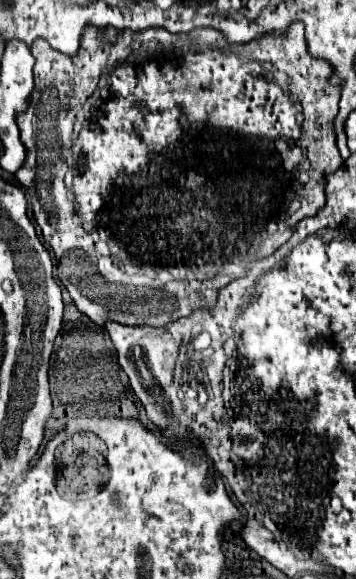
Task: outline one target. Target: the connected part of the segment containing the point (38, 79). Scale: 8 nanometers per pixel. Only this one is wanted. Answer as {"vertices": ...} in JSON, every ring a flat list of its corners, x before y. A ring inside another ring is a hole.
{"vertices":[[292,23,288,27,288,31,282,33,266,33,250,43,228,43,224,39,224,35,218,29,192,29,188,35,186,33,170,33,162,27,148,27,144,31,126,31,126,29,114,29,114,27,92,27,88,25,82,33,82,41,80,41,80,49,74,57,66,57,64,53,52,49,46,39,36,39,30,47,36,65,34,65,34,91,28,99,28,109,18,115,16,123,20,129,20,139,26,147,26,161,20,167,20,171,16,171,16,179,20,181,22,187,26,187,30,197,52,197,52,209,44,209,42,203,36,199,32,203,34,209,34,217,36,223,40,225,46,243,52,247,58,263,58,279,60,283,68,289,72,301,76,303,78,311,82,311,84,315,88,315,96,325,102,325,106,321,118,321,122,325,166,325,170,321,176,321,184,315,190,315,194,309,210,309,216,303,218,291,222,287,226,287,230,281,244,277,248,271,248,263,228,263,230,255,238,255,244,261,252,261,252,259,260,259,260,257,268,257,270,253,274,253,280,245,284,245,290,235,292,229,296,227,298,221,302,221,304,217,312,217,316,215,318,209,312,207,314,199,310,199,310,203,304,203,304,189,306,189,306,179,310,175,310,165,304,161,306,151,312,149,312,133,314,131,332,131,332,119,336,109,336,101,340,97,340,87,328,83,332,79,334,67,332,63,328,63,326,59,316,59,312,57,312,53,308,51,306,45,306,37,304,37,304,23],[60,91,64,91,64,95,76,95,76,103,60,103],[62,161,68,167,68,175,72,175,72,183,64,185,64,171,62,171],[190,171,204,171,208,175,206,183,202,187,196,189,188,189,184,187,186,183,186,175],[256,233,264,233,264,253,258,245,258,253,254,255,252,249,248,249,248,245,254,241,256,245],[92,235,98,235,102,245,96,247,92,245],[104,247,106,251,106,261,102,261,100,257,100,249]]}

